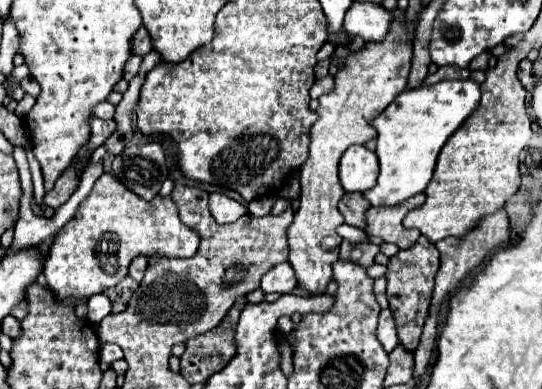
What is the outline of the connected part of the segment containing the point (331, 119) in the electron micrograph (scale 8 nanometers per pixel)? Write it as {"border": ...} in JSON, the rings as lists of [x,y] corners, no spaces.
{"border":[[[395,16],[389,28],[389,34],[385,40],[377,42],[377,44],[367,44],[363,50],[359,50],[357,54],[349,56],[345,66],[337,72],[335,76],[335,88],[327,94],[319,98],[319,118],[311,128],[311,144],[309,144],[309,158],[307,162],[301,166],[301,198],[299,198],[299,210],[295,212],[295,220],[287,230],[287,240],[289,240],[289,264],[295,270],[297,276],[297,288],[309,292],[309,296],[321,296],[327,288],[327,284],[333,278],[333,264],[339,258],[339,244],[341,244],[341,236],[337,236],[337,226],[343,224],[343,216],[337,208],[339,198],[345,194],[341,182],[339,182],[339,160],[343,156],[343,152],[351,146],[351,144],[365,144],[367,140],[375,138],[377,132],[371,126],[371,120],[377,118],[383,108],[389,106],[389,102],[393,100],[393,96],[397,96],[397,92],[403,92],[407,88],[407,76],[411,70],[411,30],[405,24],[405,18]]]}

